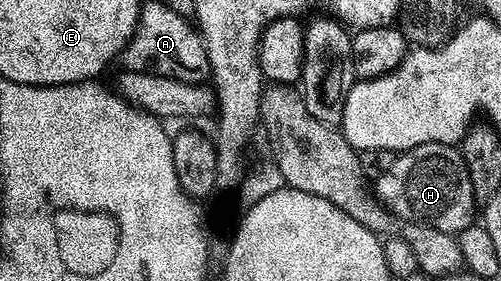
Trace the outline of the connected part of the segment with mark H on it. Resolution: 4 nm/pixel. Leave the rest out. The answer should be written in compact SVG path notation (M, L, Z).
M428 143L400 152L395 165L375 180L375 187L375 194L383 206L401 219L426 223L450 233L459 233L464 227L474 226L475 200L471 177L467 177L467 165L456 146Z

